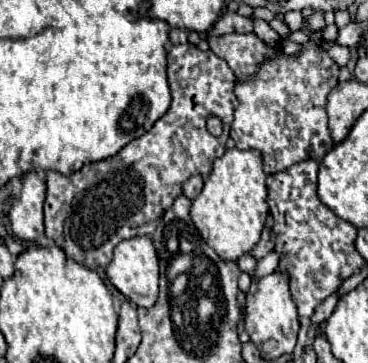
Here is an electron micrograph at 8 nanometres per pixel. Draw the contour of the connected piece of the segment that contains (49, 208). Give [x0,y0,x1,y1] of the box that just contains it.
[46,43,236,269]

